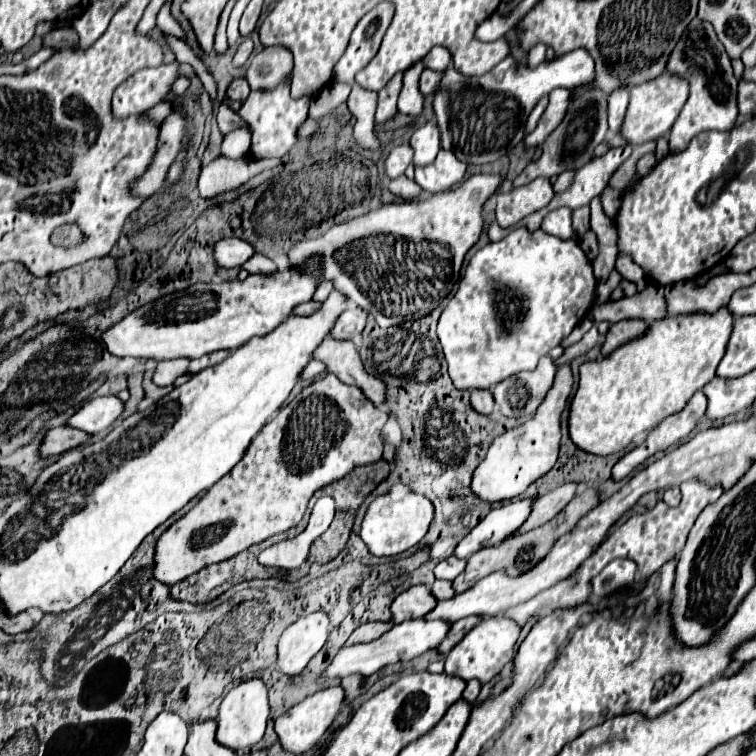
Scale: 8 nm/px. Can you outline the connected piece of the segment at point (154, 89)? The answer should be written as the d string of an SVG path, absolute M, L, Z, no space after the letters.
M162 64L158 68L142 68L126 78L114 92L112 112L118 118L144 112L168 96L174 80L178 78L178 64Z

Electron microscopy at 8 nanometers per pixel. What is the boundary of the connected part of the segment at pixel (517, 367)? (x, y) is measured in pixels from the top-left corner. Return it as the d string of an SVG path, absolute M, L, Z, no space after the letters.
M516 228L504 240L490 242L478 250L468 262L458 292L438 320L438 340L454 386L458 390L490 390L518 372L534 370L538 360L558 346L588 314L594 304L594 292L596 278L592 264L586 260L576 238L572 242L560 242L542 230L530 234L526 228Z

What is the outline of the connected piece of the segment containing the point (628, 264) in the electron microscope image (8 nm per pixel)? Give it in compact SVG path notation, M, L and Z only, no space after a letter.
M620 256L618 260L616 260L616 272L624 278L624 280L630 280L630 282L634 282L636 284L636 288L638 288L638 294L646 288L646 282L644 282L644 278L642 278L642 268L640 266L636 266L628 256Z

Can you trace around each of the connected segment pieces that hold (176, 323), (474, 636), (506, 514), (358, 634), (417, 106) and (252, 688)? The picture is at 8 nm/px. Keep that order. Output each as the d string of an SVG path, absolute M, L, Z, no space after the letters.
M310 258L304 274L296 270L280 270L274 278L250 274L244 282L232 280L222 284L196 282L184 290L166 294L150 304L144 304L124 316L120 322L102 332L102 342L112 356L142 358L142 360L174 360L200 358L216 350L234 350L254 336L270 334L284 322L292 310L312 300L318 278L318 258Z
M484 616L478 626L474 626L446 656L446 674L460 676L464 680L480 680L488 684L494 676L502 672L506 664L514 658L514 644L520 636L520 626L504 616Z
M524 498L490 510L488 516L478 526L474 526L470 534L456 546L454 554L458 558L468 558L482 548L502 542L504 536L518 530L526 522L532 510L532 502L534 498Z
M368 622L368 624L362 624L362 626L358 626L352 632L352 636L348 638L346 646L362 644L362 642L372 642L372 640L380 638L384 632L388 632L392 626L394 626L394 622Z
M418 62L416 66L412 66L404 72L404 86L402 86L402 92L398 98L398 112L400 114L418 116L422 112L424 96L418 90L418 76L422 70L424 70L424 64Z
M246 680L234 686L226 698L220 704L218 712L218 728L216 728L216 742L234 750L234 752L244 752L250 746L258 744L264 736L266 730L266 720L268 720L268 692L262 680Z

